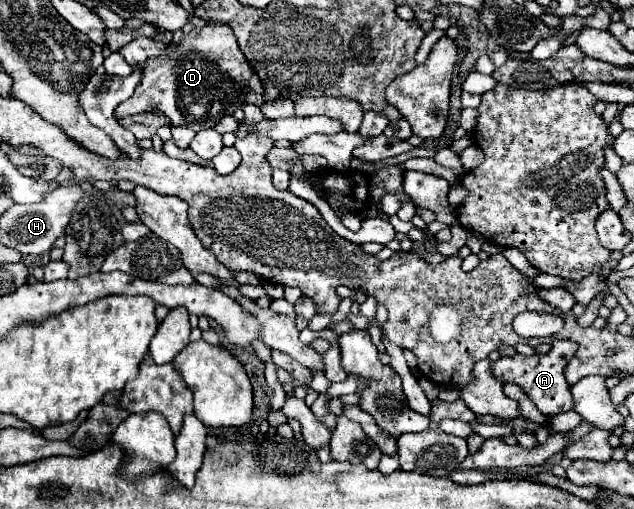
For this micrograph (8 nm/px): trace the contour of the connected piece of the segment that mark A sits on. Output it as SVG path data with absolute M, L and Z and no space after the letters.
M555 340L551 344L551 350L547 354L533 354L533 356L501 356L497 362L491 364L491 374L501 384L517 384L529 400L539 408L539 412L547 418L553 418L555 414L563 410L573 410L573 396L569 392L569 384L565 380L565 366L569 364L571 356L575 356L577 344L571 340Z

